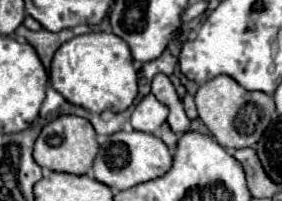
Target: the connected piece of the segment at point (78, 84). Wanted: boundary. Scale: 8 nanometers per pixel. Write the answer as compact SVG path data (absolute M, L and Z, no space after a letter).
M92 31L66 41L54 53L50 83L66 97L66 101L80 105L92 113L102 113L106 109L114 113L126 111L138 93L136 69L132 67L132 55L126 41L114 33L102 31Z

